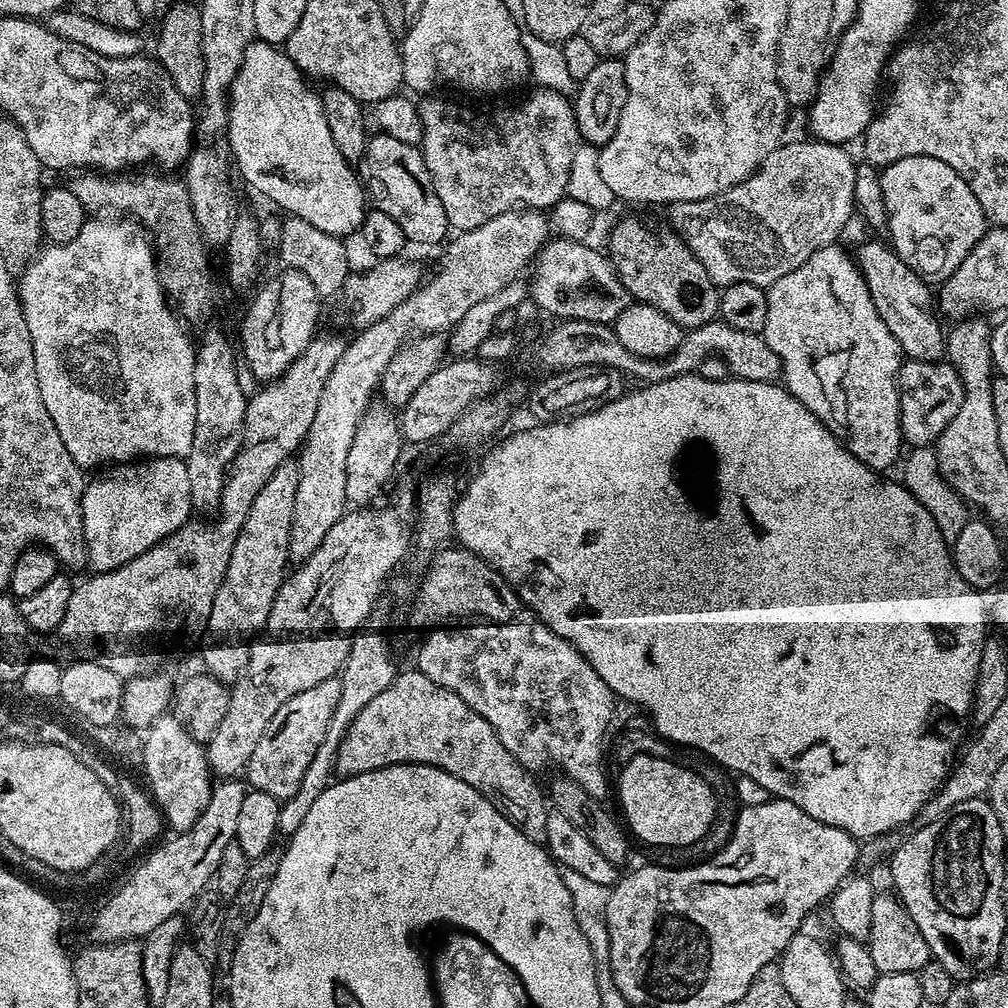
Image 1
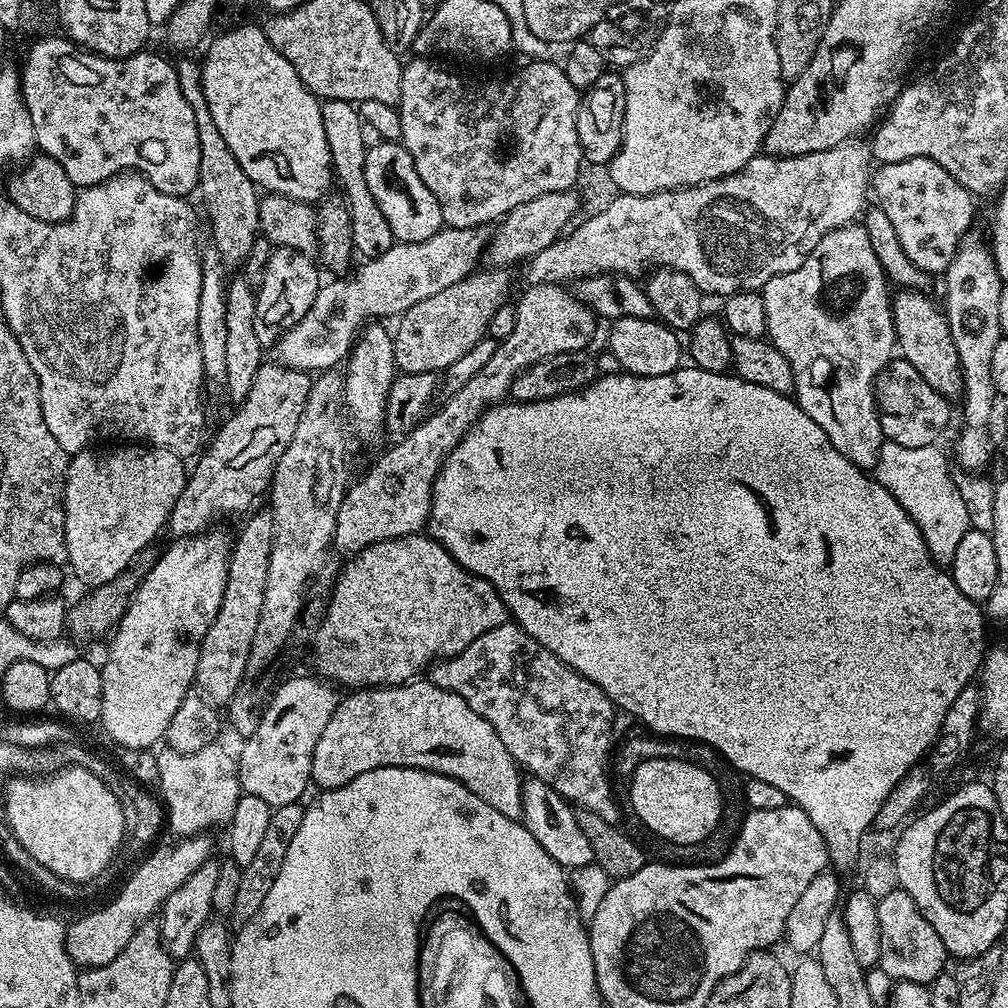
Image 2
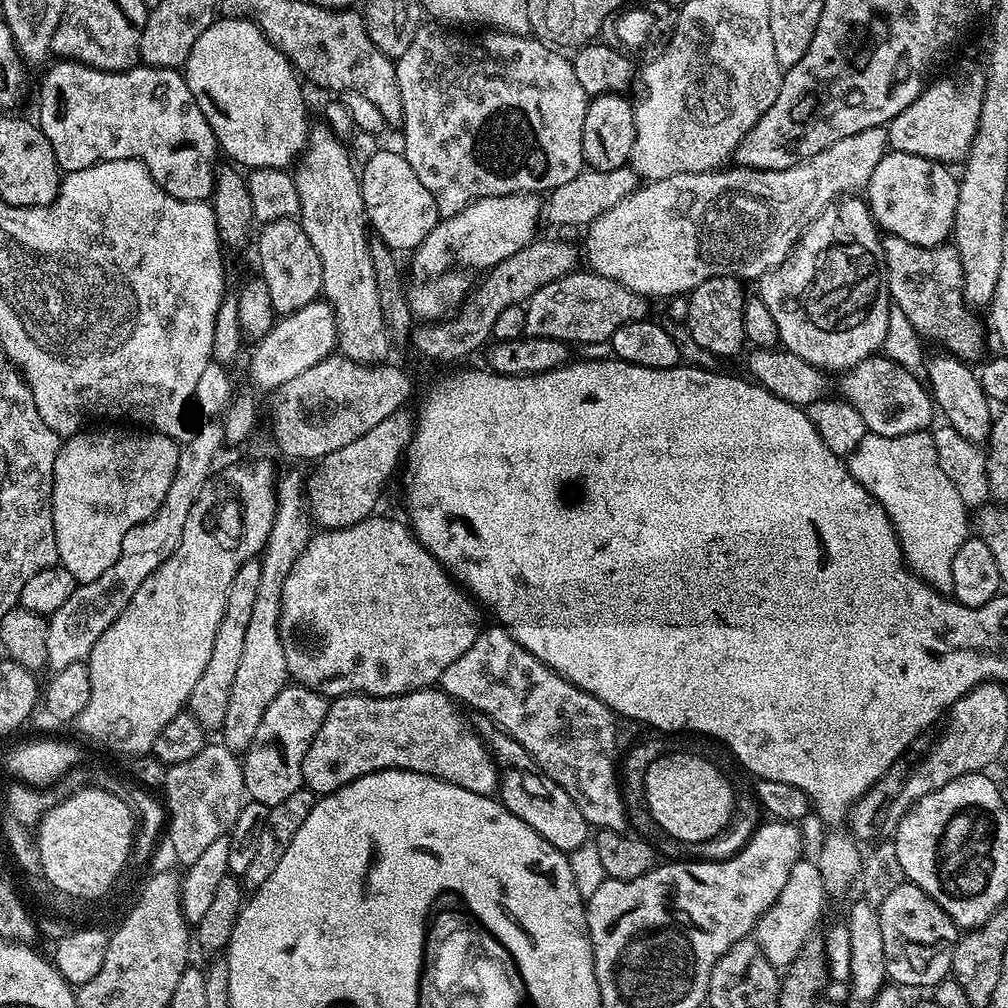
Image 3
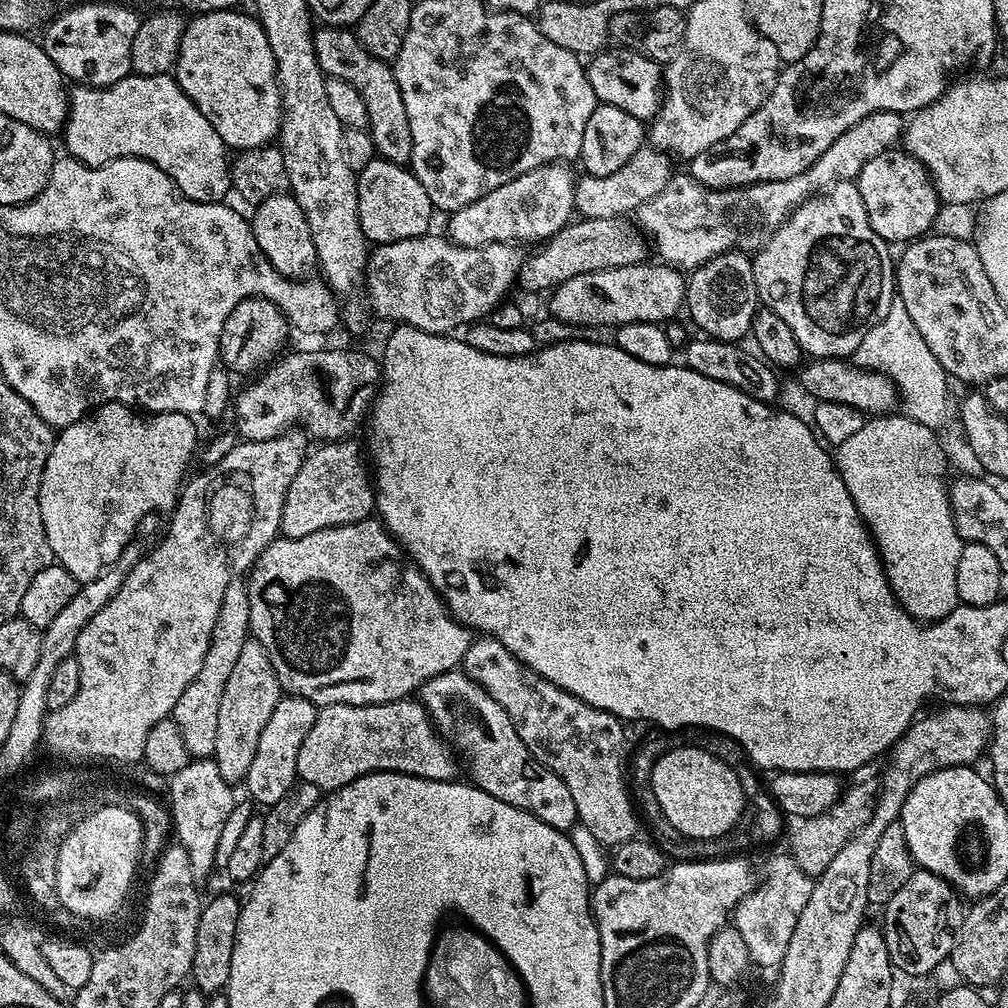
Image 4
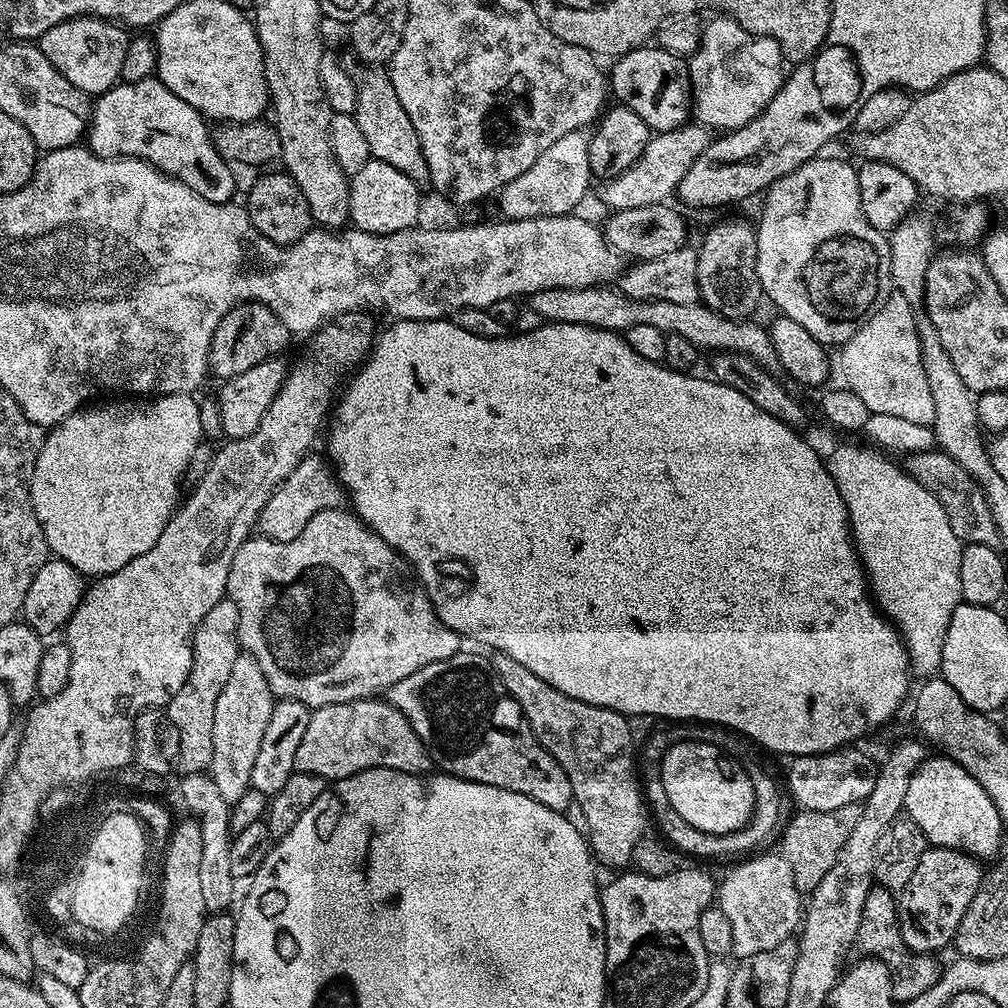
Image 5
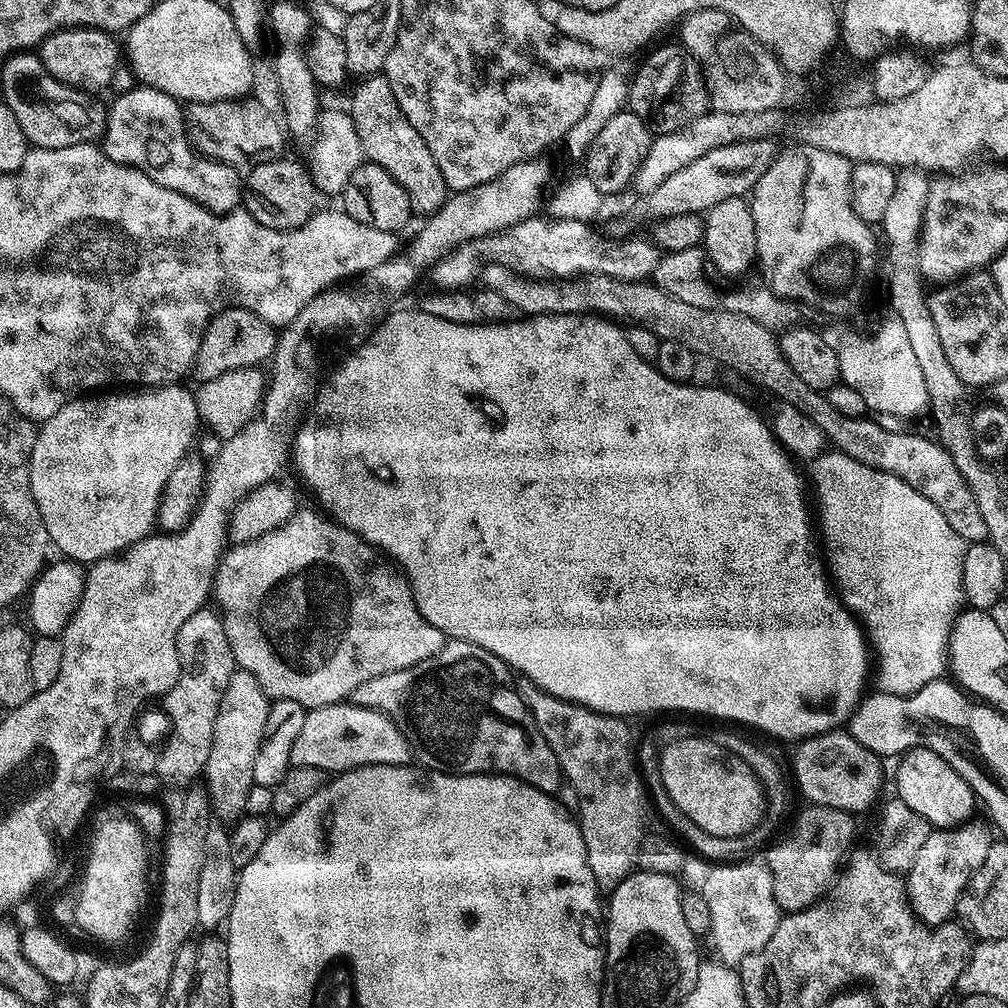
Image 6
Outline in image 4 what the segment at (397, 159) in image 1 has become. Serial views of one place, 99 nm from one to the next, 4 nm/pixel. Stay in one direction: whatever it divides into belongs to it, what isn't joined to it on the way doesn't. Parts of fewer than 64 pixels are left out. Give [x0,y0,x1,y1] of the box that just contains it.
[358,158,434,245]

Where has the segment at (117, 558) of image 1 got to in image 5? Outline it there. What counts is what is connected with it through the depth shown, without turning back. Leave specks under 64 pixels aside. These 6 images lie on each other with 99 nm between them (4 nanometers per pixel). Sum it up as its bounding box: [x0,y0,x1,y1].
[32,394,202,578]

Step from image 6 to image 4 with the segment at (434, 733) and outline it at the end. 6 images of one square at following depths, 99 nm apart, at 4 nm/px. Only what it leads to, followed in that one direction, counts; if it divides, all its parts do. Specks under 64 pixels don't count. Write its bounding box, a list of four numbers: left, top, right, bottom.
[418,670,577,832]

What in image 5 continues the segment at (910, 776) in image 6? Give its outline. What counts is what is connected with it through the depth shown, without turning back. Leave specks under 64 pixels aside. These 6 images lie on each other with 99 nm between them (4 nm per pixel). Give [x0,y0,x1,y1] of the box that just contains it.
[904,754,1002,858]

